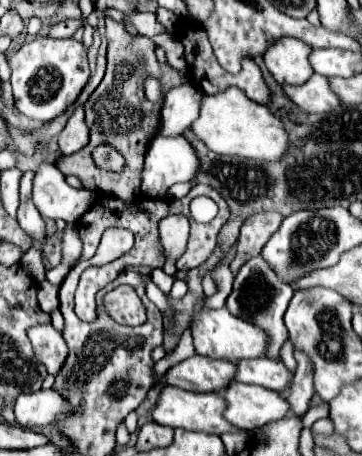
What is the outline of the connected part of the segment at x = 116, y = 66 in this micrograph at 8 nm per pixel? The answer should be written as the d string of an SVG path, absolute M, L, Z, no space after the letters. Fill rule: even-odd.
M106 16L106 38L108 38L108 66L104 80L100 86L92 92L88 102L84 104L86 110L86 124L90 128L90 142L84 146L80 152L62 156L56 166L66 174L66 176L78 176L84 184L84 188L100 188L110 196L116 196L124 202L130 202L134 194L138 194L140 188L140 178L142 178L142 168L144 168L144 154L154 140L158 126L160 126L160 110L164 104L164 98L160 102L150 102L144 94L144 80L148 76L156 78L162 86L162 96L172 88L186 84L190 78L186 72L174 70L170 64L160 64L154 56L154 42L146 36L130 36L126 26L112 20ZM98 144L110 144L118 152L126 156L126 168L124 172L104 172L100 170L94 160L92 160L92 150Z

